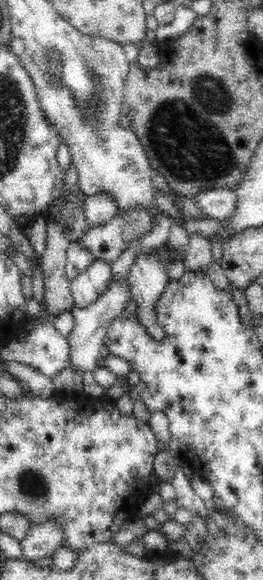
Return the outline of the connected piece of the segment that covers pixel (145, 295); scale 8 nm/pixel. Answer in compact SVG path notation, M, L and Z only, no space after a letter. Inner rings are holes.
M152 250L150 253L142 253L140 259L134 261L127 276L131 295L138 304L136 318L155 341L166 338L165 330L158 324L154 311L162 290L166 289L171 280L166 272L165 265L157 259L155 250Z

